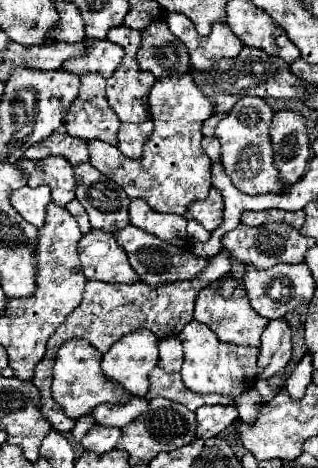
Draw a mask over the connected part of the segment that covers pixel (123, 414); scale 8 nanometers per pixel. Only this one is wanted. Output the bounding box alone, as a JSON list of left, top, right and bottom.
[90,397,148,427]

